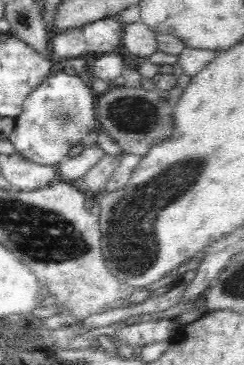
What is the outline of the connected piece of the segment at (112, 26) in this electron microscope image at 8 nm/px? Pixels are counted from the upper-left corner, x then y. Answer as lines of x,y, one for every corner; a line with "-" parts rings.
112,17
95,20
81,29
89,53
112,52
123,42
122,24

